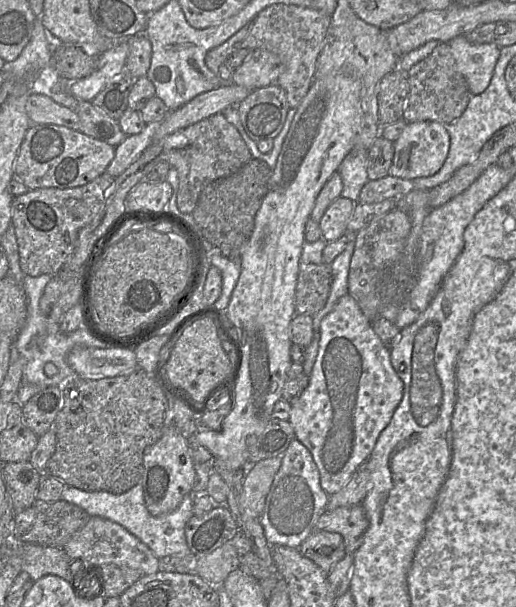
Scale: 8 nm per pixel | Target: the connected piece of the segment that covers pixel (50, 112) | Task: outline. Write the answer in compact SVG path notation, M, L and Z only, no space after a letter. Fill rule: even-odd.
M31 92L27 97L25 110L32 124L50 124L81 131L78 115L44 93Z

